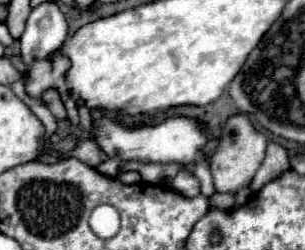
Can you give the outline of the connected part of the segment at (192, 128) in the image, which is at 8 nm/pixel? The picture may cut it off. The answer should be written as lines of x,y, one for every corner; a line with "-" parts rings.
170,117
160,125
154,125
154,127
146,125
146,127
138,127
138,129
126,129
124,125
118,125
110,119
100,119
94,123
98,127
96,141
108,153
108,157
120,153
122,163
132,161
132,159
140,159
140,161
148,161
148,163
174,163
174,161
178,161
186,169
196,173
196,177
202,183
202,195
210,197
216,192
210,169
208,169
208,159
202,155
202,147
206,145
208,137
196,121
192,121
188,117

